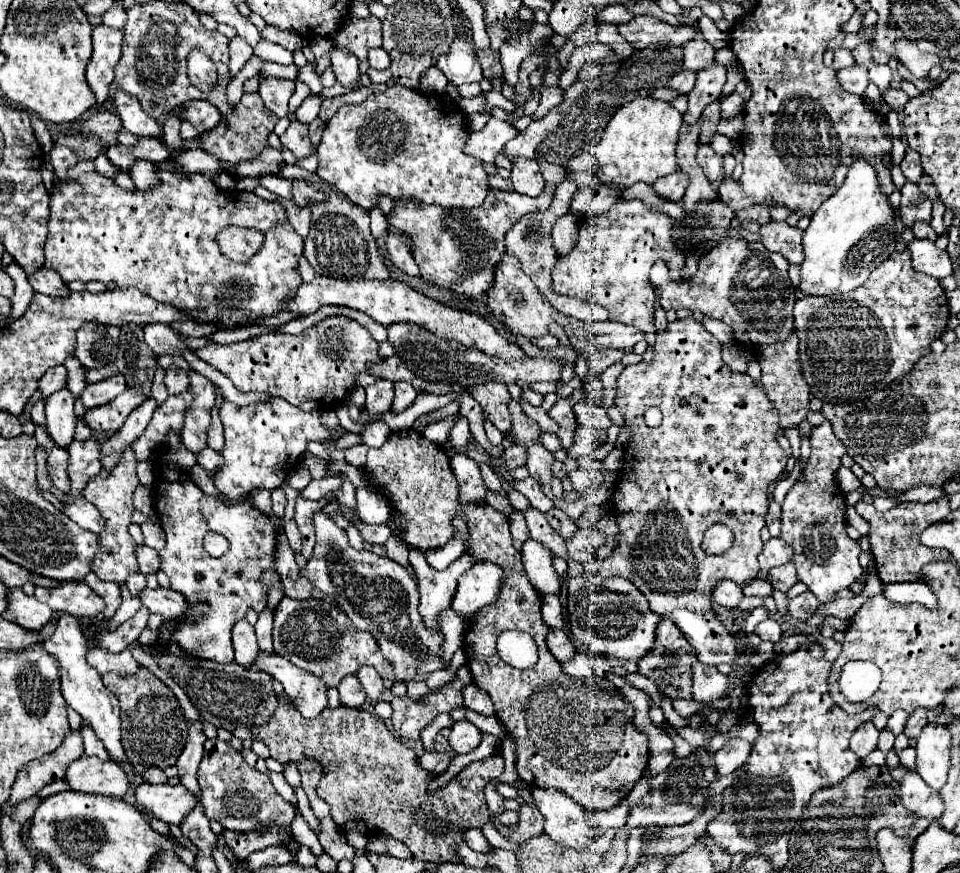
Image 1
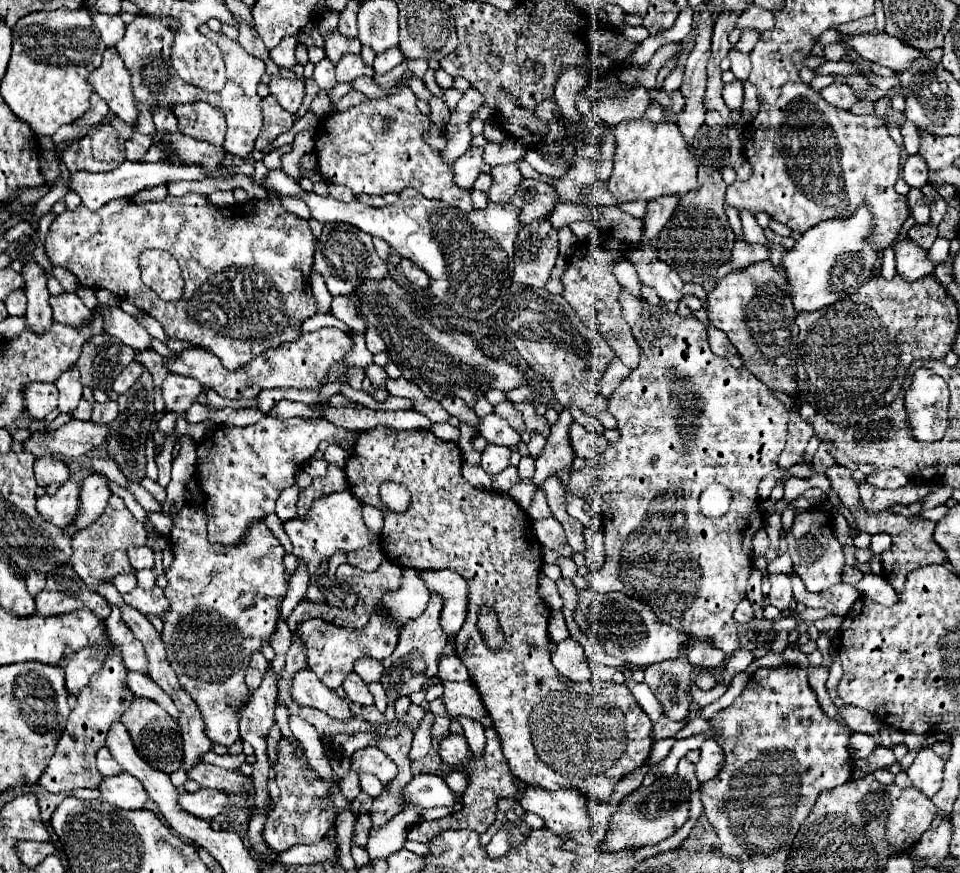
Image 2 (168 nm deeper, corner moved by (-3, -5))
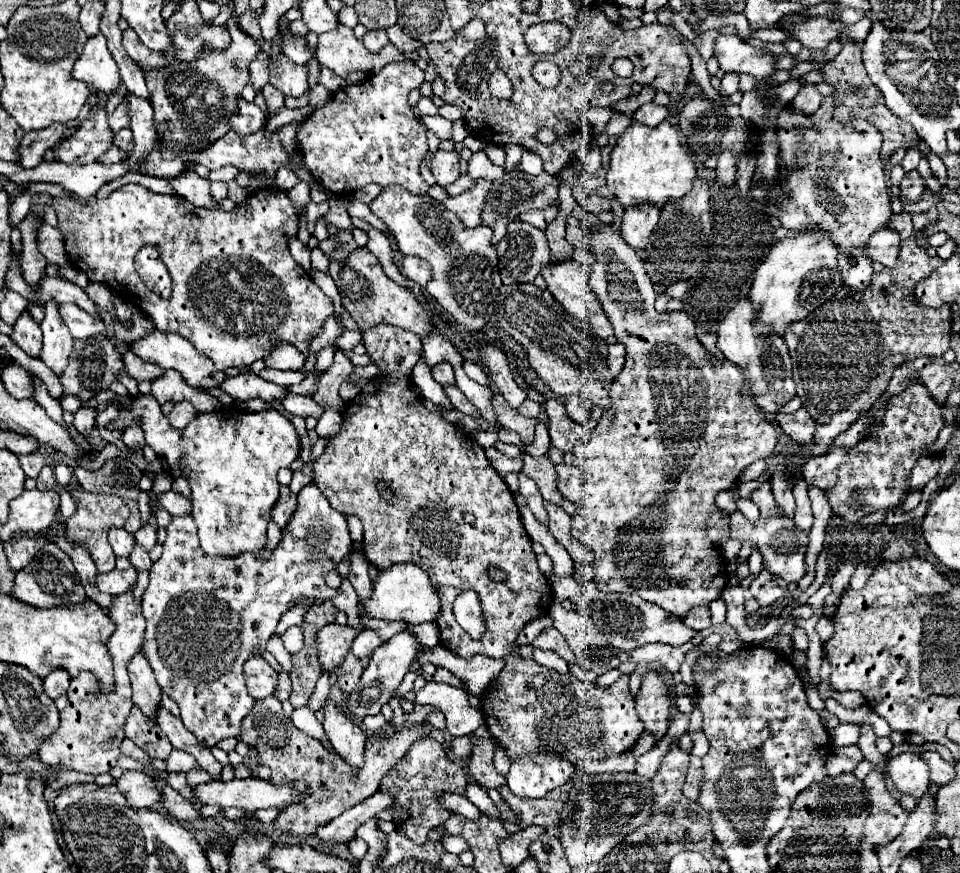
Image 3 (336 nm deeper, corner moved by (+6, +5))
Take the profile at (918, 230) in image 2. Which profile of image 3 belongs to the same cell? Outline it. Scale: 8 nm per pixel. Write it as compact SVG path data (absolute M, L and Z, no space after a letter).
M902 212L902 214L892 214L892 220L888 222L888 228L896 230L900 234L900 238L908 238L914 234L914 228L912 228L912 216Z

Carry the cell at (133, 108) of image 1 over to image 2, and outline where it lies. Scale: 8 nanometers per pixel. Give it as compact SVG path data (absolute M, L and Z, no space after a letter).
M107 48L103 54L103 64L89 76L93 90L107 102L111 112L115 112L125 124L137 126L137 106L131 90L129 72L125 70L115 48Z

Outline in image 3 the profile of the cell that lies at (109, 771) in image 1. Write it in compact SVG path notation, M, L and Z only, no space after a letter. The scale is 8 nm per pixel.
M128 770L116 780L116 786L134 808L152 808L164 800L156 780L144 772Z

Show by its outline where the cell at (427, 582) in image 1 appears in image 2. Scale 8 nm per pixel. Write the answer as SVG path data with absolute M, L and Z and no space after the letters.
M433 594L423 616L419 616L413 622L407 622L403 626L403 632L399 636L399 644L395 648L395 652L383 662L385 670L383 670L383 678L381 684L387 692L387 700L395 702L401 696L407 696L415 690L419 690L427 678L437 674L437 666L439 666L439 654L443 652L443 648L447 644L453 642L451 636L447 636L441 628L441 610L443 610L443 596Z

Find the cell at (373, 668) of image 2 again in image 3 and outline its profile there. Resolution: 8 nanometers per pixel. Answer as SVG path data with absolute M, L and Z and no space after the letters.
M364 630L360 632L354 642L352 642L352 652L356 654L356 658L364 658L366 654L372 654L378 646L382 644L382 638L378 636L378 632L374 630Z

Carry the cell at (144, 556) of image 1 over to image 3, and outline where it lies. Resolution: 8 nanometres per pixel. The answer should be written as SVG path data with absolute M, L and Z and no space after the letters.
M112 528L110 546L116 556L130 556L130 552L134 548L134 536L130 532L126 532L124 528Z

